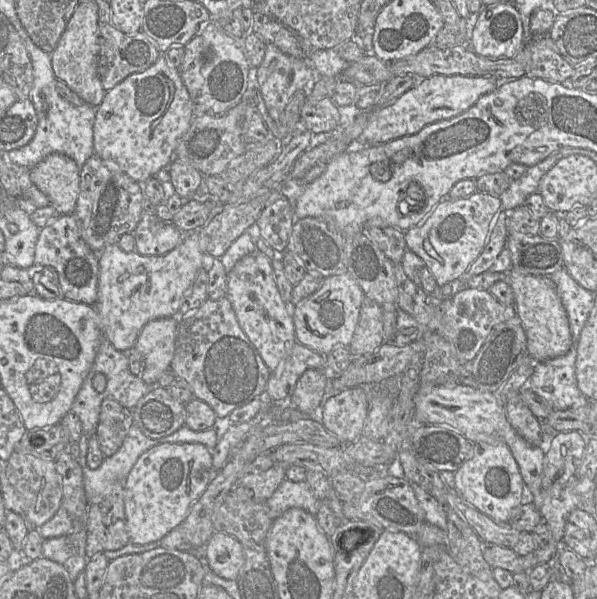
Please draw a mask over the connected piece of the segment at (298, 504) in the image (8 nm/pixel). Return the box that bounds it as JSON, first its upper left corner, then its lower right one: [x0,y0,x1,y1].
[267,479,320,520]

